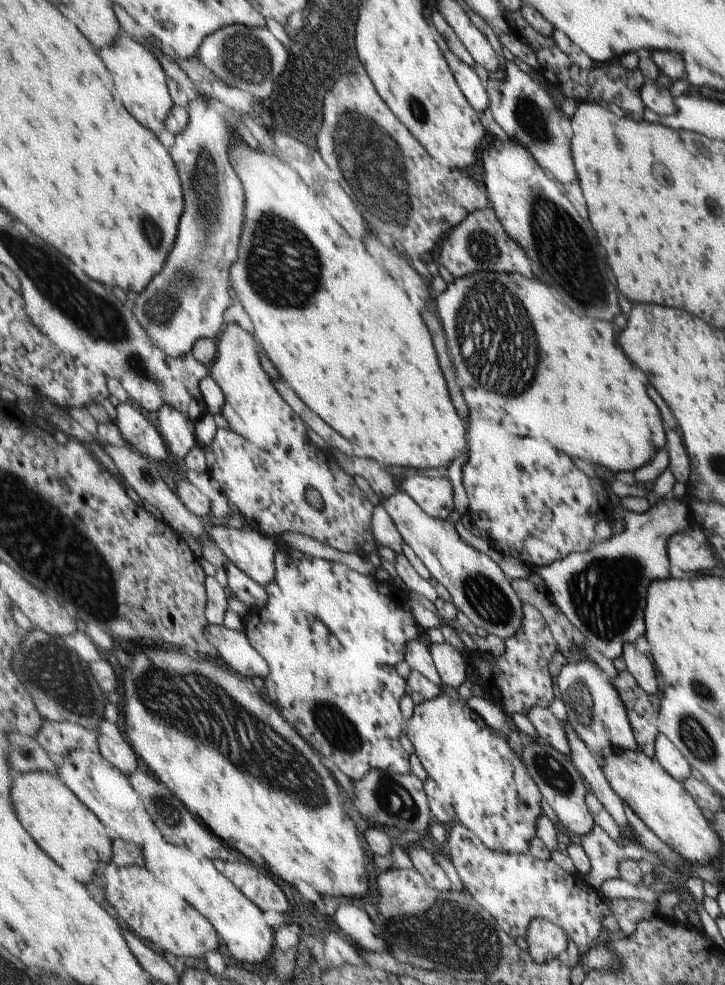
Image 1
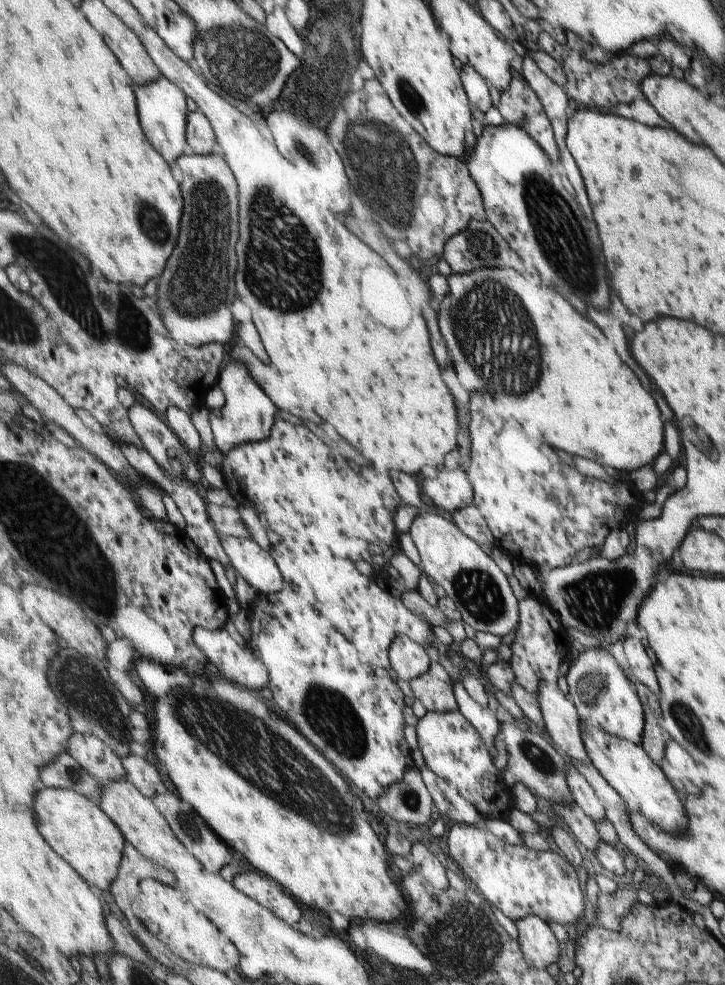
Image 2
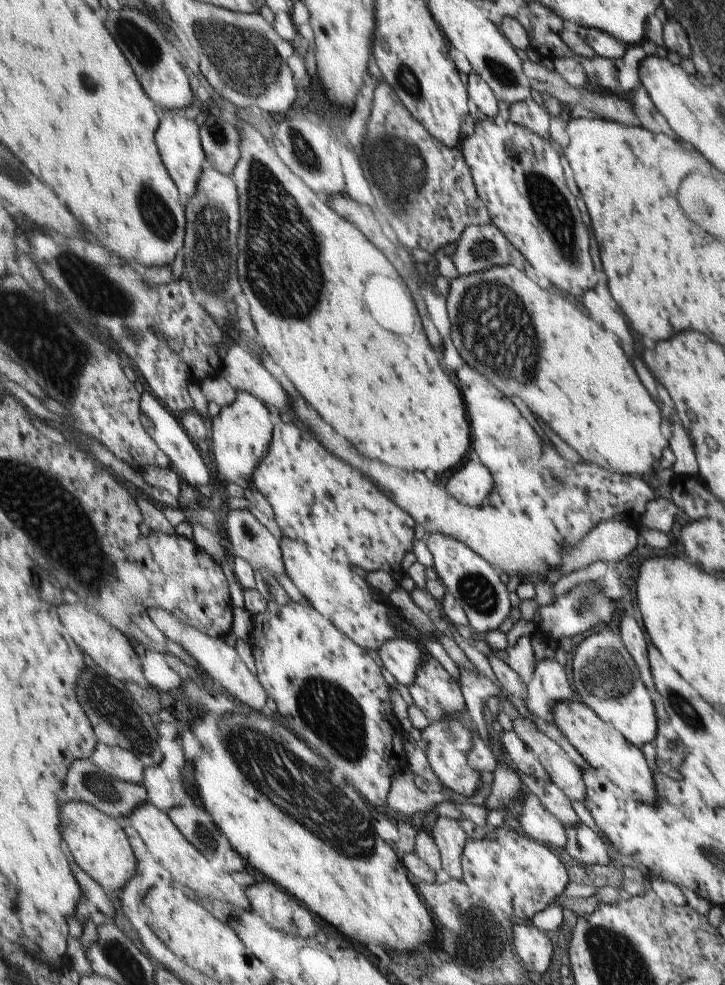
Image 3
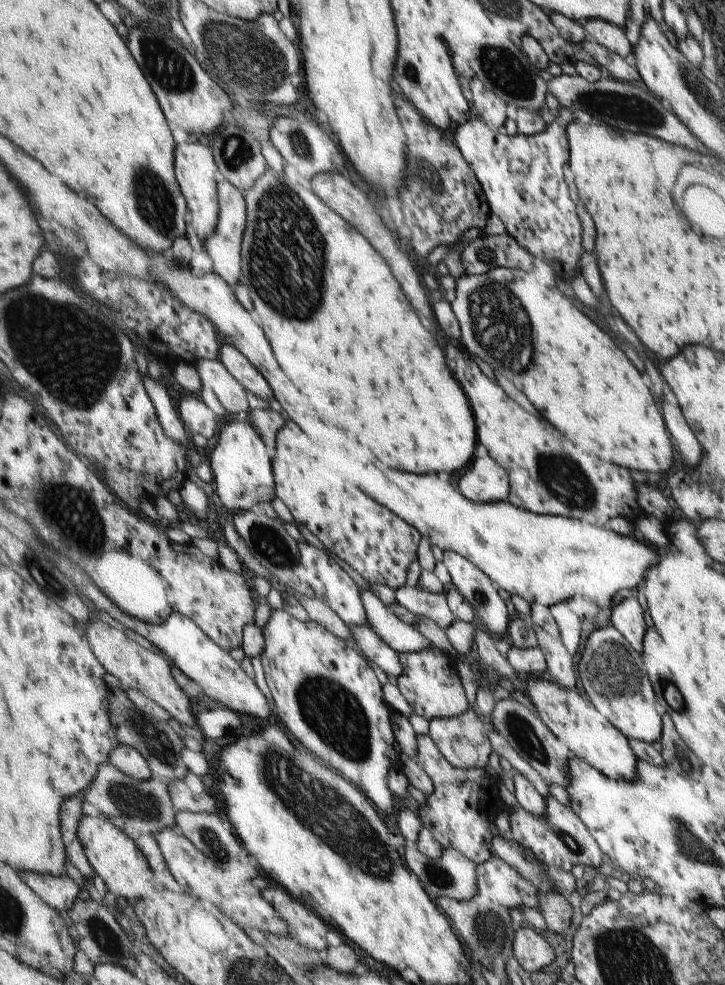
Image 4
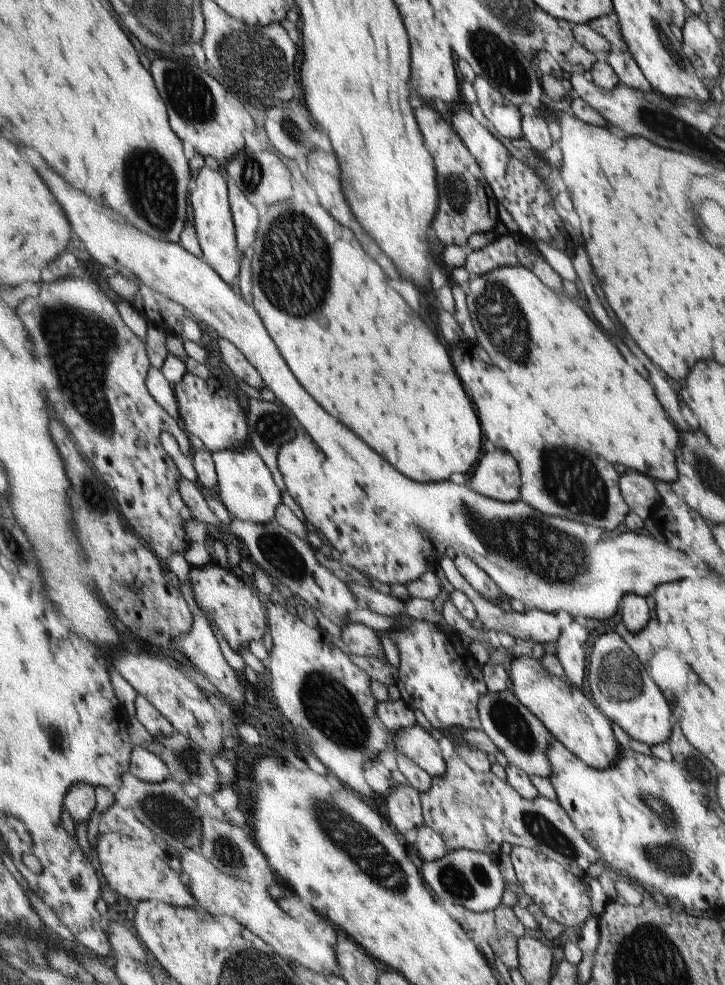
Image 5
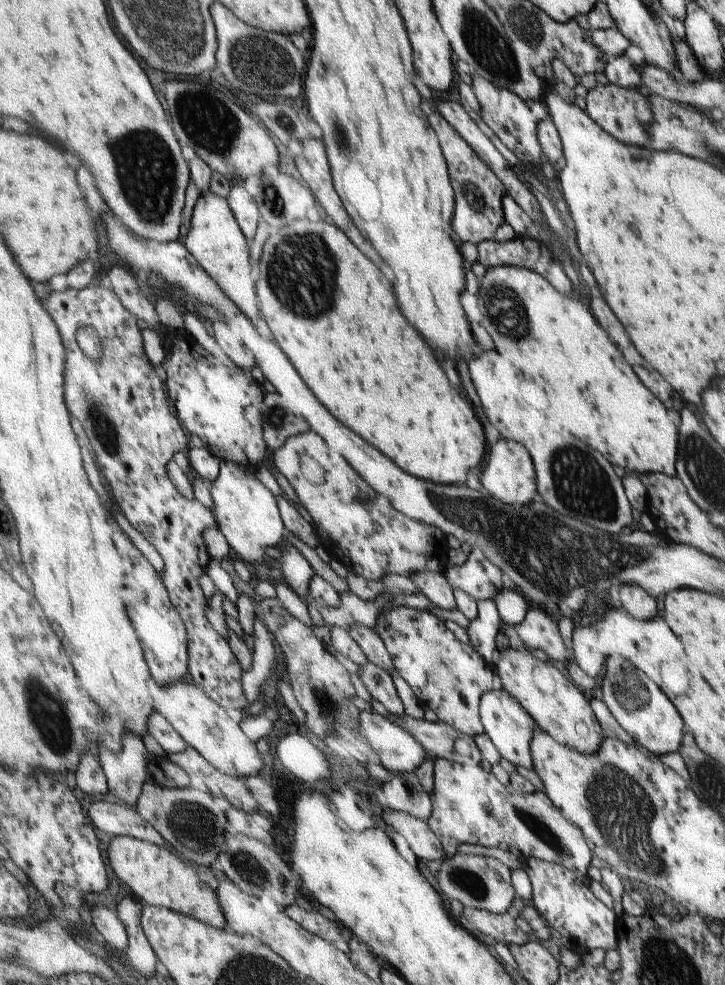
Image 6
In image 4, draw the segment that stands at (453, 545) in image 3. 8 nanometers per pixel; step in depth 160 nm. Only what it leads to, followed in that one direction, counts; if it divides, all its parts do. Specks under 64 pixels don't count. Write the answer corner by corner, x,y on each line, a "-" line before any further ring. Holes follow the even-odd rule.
444,551
444,560
451,573
453,587
470,600
470,603
479,610
479,619
483,626
493,636
509,632
509,608
497,586
484,570
476,563
461,556
455,551

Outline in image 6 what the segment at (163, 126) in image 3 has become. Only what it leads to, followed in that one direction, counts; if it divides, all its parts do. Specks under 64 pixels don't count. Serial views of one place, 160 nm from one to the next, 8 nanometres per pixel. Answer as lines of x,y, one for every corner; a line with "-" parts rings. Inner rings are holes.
201,193
197,200
189,231
184,240
189,252
200,262
200,265
219,284
221,290
252,320
257,324
259,320
259,306
257,306
258,294
255,280
251,278
251,252
250,242
245,236
244,230
237,222
228,199
220,196

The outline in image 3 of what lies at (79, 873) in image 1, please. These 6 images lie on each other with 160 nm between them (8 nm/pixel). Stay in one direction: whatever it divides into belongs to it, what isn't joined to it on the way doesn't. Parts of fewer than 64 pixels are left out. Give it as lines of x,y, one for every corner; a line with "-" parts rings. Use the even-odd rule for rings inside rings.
72,801
60,805
62,806
62,834
69,855
73,856
79,866
110,894
123,890
135,878
139,864
131,848
131,842
120,826
120,821
89,803

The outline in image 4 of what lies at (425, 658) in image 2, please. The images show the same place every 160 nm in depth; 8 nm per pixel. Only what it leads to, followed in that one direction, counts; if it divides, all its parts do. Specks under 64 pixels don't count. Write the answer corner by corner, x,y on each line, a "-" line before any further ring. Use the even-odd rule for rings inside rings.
358,624
349,628
350,635
366,657
386,674
398,677
403,670
400,654
385,642
371,625

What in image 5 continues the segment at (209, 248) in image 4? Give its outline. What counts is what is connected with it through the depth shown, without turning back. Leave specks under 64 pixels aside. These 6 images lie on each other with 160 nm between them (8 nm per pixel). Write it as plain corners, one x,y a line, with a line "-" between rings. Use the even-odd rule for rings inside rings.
230,183
228,185
230,202
236,231
238,236
238,245
243,253
251,251
251,246
257,236
257,226
259,226
259,212
257,208
249,202
249,198
243,194
239,184

